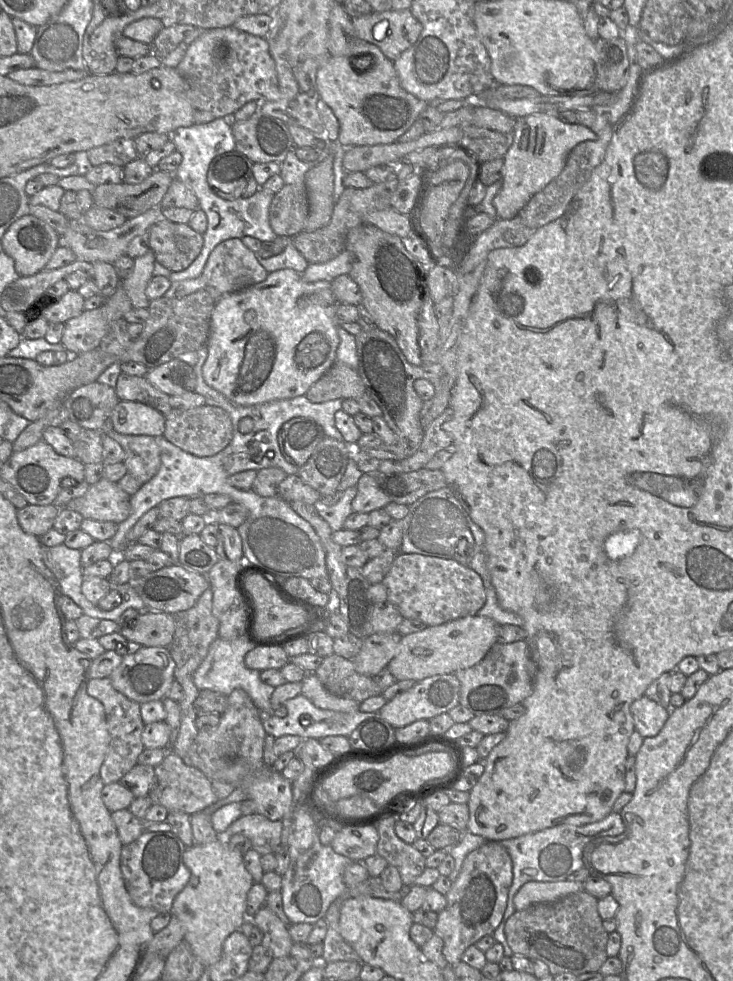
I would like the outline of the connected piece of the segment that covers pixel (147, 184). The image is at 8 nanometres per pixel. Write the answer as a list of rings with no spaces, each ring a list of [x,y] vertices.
[[[154,170],[140,184],[101,184],[91,192],[94,206],[116,211],[127,219],[159,206],[174,175]]]

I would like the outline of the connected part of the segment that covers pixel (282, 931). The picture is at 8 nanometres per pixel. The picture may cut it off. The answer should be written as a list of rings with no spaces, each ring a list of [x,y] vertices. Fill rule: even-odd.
[[[266,905],[261,907],[251,921],[263,934],[261,945],[271,950],[273,958],[290,956],[293,940],[288,925]]]

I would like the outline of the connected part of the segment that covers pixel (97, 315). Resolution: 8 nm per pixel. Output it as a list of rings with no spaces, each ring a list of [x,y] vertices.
[[[120,284],[100,307],[84,310],[79,316],[64,323],[61,344],[71,355],[99,348],[111,323],[124,317],[132,308],[131,301]]]

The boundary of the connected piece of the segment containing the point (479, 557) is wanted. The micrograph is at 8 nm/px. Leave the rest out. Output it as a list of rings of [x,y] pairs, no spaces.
[[[448,487],[429,492],[408,506],[408,513],[402,519],[403,541],[401,553],[421,554],[437,558],[455,560],[477,572],[484,583],[486,602],[477,615],[493,619],[499,625],[512,624],[522,627],[522,618],[503,609],[498,602],[496,589],[492,584],[485,553],[485,533],[470,517]]]

